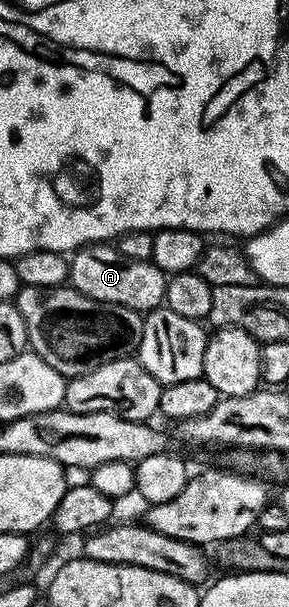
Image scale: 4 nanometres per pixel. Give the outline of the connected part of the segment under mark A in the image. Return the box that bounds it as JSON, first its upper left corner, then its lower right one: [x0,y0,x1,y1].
[69,242,168,314]

